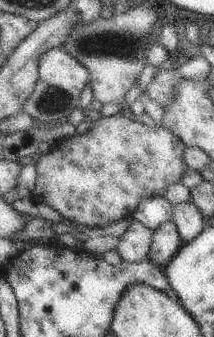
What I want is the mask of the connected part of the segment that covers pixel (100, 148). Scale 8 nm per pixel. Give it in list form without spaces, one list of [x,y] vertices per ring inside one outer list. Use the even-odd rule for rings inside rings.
[[[115,115],[96,121],[84,134],[73,135],[53,145],[47,154],[35,156],[36,185],[32,197],[51,206],[77,225],[101,228],[117,220],[131,218],[142,200],[163,197],[169,185],[179,183],[187,164],[183,160],[185,144],[161,124],[148,126],[140,119]]]

